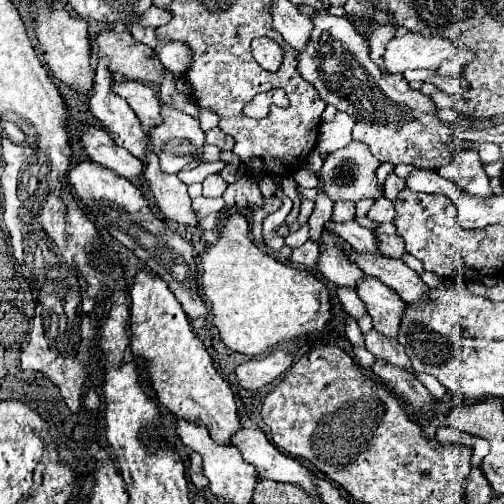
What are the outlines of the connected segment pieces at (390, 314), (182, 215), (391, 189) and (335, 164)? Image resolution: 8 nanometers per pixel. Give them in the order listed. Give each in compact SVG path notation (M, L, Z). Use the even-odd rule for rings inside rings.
M360 278L356 282L356 294L364 302L368 316L372 318L374 328L380 334L394 338L398 334L398 326L402 320L404 302L390 290L386 284L376 278Z
M150 154L148 158L148 168L144 170L144 178L150 184L150 190L156 196L156 202L168 220L174 220L178 224L188 224L188 226L198 224L198 218L190 208L188 186L180 182L176 176L164 174L154 154Z
M390 172L386 178L386 184L384 184L384 196L394 202L394 198L398 196L400 190L404 190L404 180L398 178L394 172Z
M350 142L346 148L340 148L336 152L332 152L322 166L322 180L326 184L326 194L334 200L334 198L350 198L352 202L358 202L362 198L372 198L376 200L380 196L380 188L376 184L376 168L378 168L378 160L370 154L370 150L366 150L366 146L362 146L362 142Z

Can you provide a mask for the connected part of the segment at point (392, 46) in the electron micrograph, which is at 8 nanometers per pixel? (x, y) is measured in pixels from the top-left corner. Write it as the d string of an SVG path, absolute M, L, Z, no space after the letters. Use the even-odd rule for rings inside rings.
M406 32L404 36L394 36L386 42L386 52L382 60L392 74L402 74L404 70L428 68L436 70L444 60L456 58L462 64L470 64L476 56L468 50L460 50L450 40L440 36L422 36L418 32Z

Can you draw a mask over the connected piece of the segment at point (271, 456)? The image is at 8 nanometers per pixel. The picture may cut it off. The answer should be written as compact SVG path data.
M240 428L232 436L232 444L240 450L244 462L252 464L262 478L274 482L290 482L302 486L312 498L320 498L314 490L314 474L298 460L282 454L260 428Z

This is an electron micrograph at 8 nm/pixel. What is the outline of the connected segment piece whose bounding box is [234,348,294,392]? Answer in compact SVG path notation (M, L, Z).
M274 348L266 358L248 360L248 362L240 364L234 372L236 372L238 384L246 392L256 392L256 390L262 390L264 386L272 384L274 380L278 380L290 368L292 362L294 362L294 358L288 350Z

